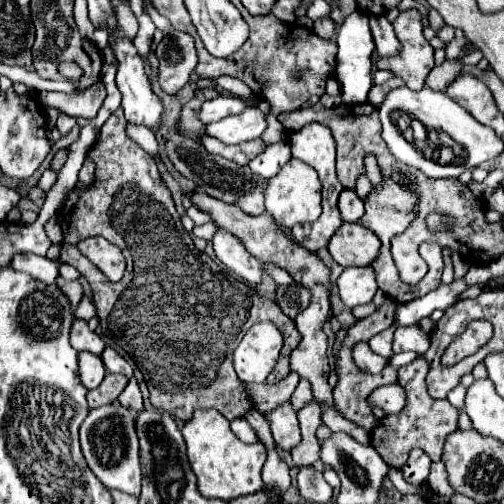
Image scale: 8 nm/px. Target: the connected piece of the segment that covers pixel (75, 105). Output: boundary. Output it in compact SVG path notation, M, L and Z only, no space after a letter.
M101 82L89 86L83 94L63 94L63 92L37 92L37 100L41 104L53 106L71 116L95 118L107 92Z

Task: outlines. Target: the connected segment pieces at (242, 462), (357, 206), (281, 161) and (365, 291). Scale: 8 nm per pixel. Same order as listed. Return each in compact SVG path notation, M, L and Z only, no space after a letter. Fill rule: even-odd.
M195 410L193 418L185 422L181 428L185 444L187 444L187 458L197 476L197 488L205 498L221 498L233 500L245 494L253 494L257 490L265 490L261 480L261 468L267 458L265 446L257 444L243 444L229 426L229 420L217 410Z
M343 190L339 196L339 212L343 222L357 222L365 214L365 208L353 190Z
M277 142L267 146L265 152L261 152L253 162L249 162L249 168L263 176L263 178L273 178L279 174L279 170L291 160L289 144L287 142Z
M345 268L345 272L337 280L337 286L341 300L349 308L367 304L377 292L375 272L371 268Z

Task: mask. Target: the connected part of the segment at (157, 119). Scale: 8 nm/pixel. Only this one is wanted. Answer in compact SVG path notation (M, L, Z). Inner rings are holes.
M119 38L113 46L113 54L117 56L119 60L119 66L117 66L117 88L121 90L123 94L123 110L125 110L125 120L129 124L135 124L135 126L145 126L149 130L157 130L161 126L161 116L163 116L163 102L161 98L151 90L151 82L147 80L145 76L145 70L143 70L143 60L139 58L137 50L133 48L131 40L127 38Z

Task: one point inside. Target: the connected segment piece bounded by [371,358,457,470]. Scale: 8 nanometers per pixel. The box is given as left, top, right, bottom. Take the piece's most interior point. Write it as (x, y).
(424, 422)

